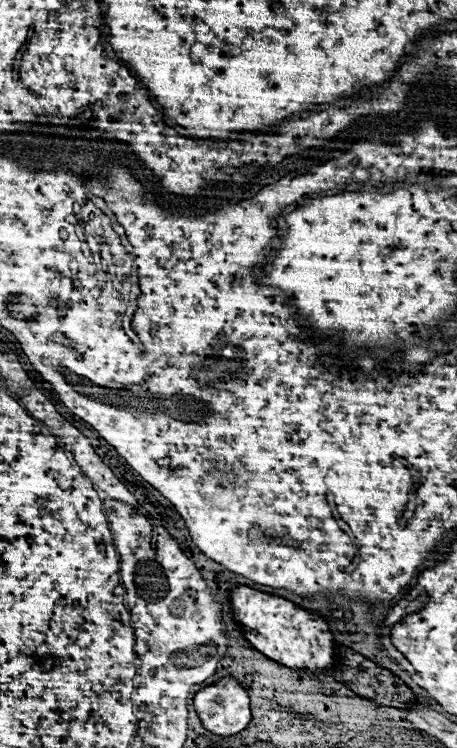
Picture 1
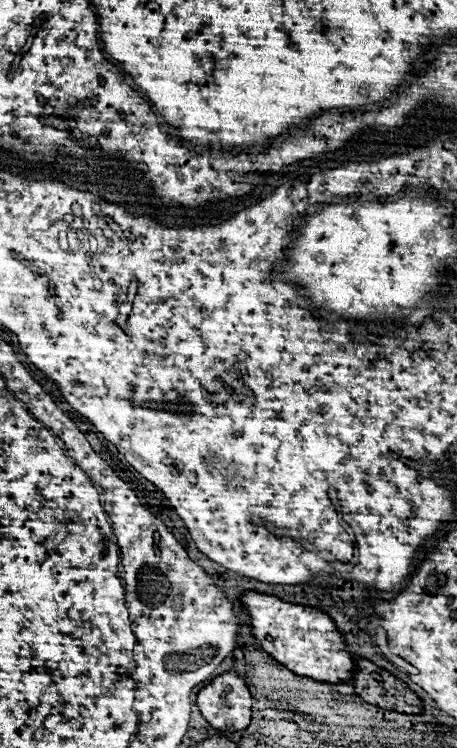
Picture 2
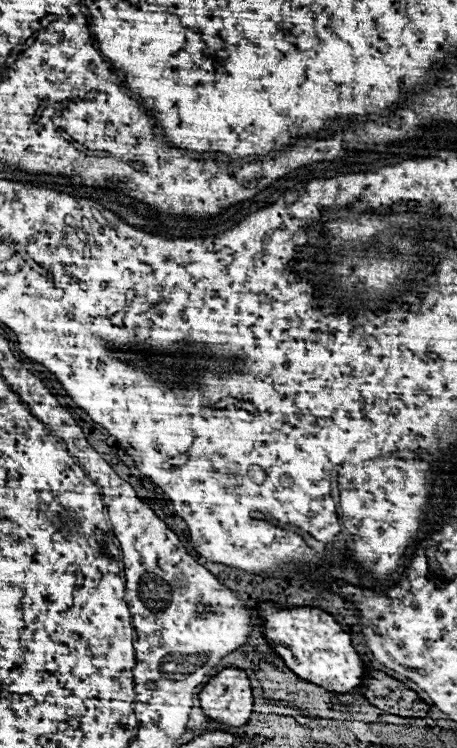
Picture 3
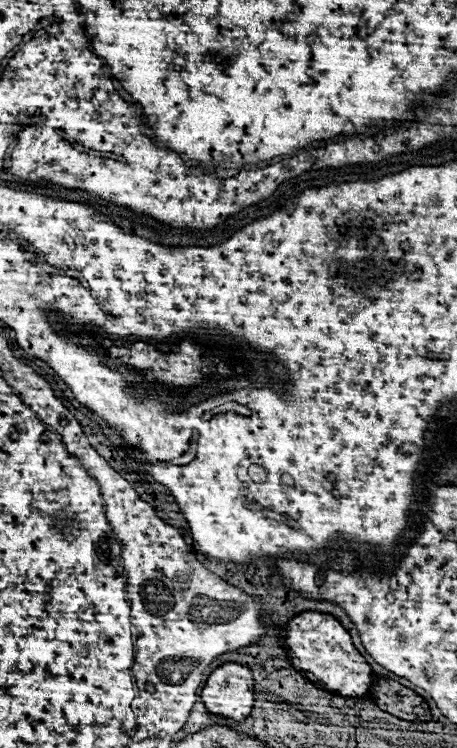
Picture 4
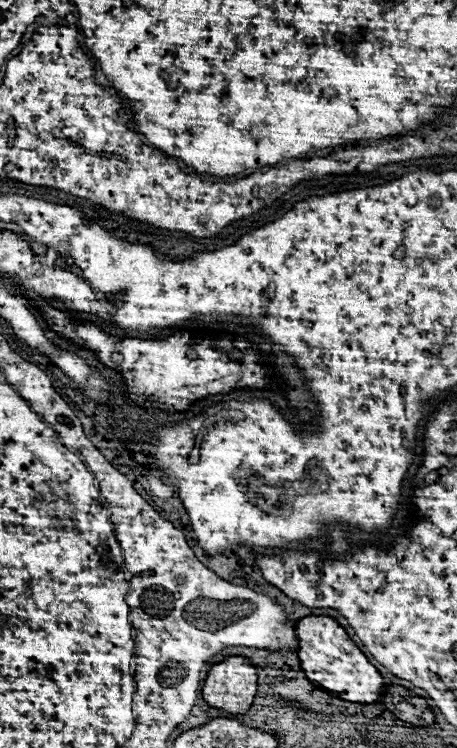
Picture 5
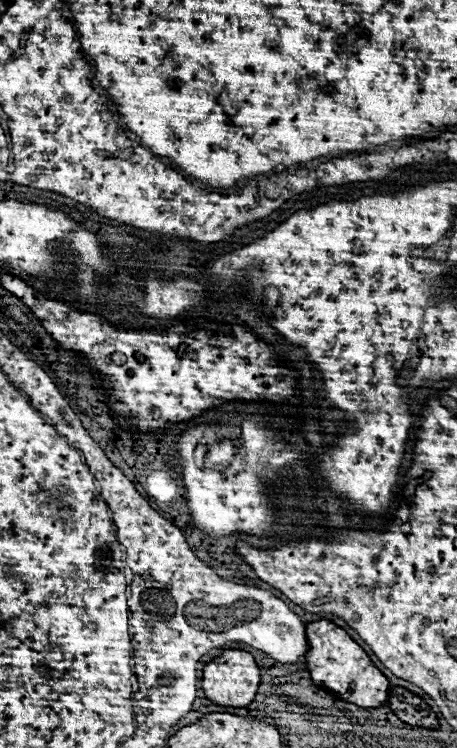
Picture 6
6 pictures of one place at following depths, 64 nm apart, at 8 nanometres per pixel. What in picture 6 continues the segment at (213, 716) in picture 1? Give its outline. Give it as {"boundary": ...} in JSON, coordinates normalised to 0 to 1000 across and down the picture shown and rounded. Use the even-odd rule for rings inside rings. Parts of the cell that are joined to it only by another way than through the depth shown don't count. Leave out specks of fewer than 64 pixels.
{"boundary":[[[499,869],[486,877],[455,885],[446,893],[446,906],[442,906],[446,928],[460,939],[473,939],[481,944],[538,947],[556,936],[565,917],[569,917],[569,896],[560,890],[560,882],[543,872]]]}

